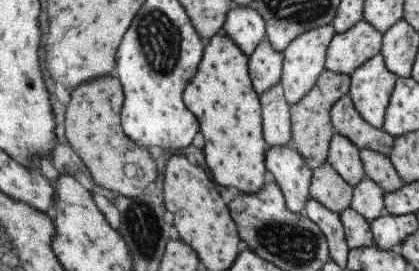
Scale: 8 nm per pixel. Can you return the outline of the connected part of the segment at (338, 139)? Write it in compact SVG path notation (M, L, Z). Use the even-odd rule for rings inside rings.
M333 133L328 144L326 162L350 187L354 187L364 177L358 152L358 148L348 138Z

